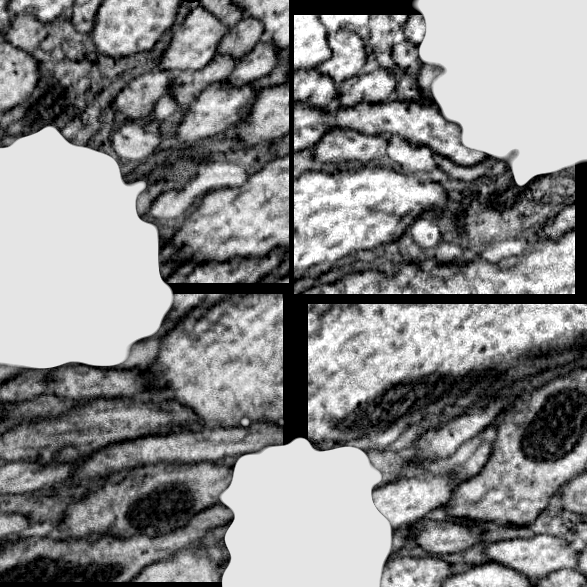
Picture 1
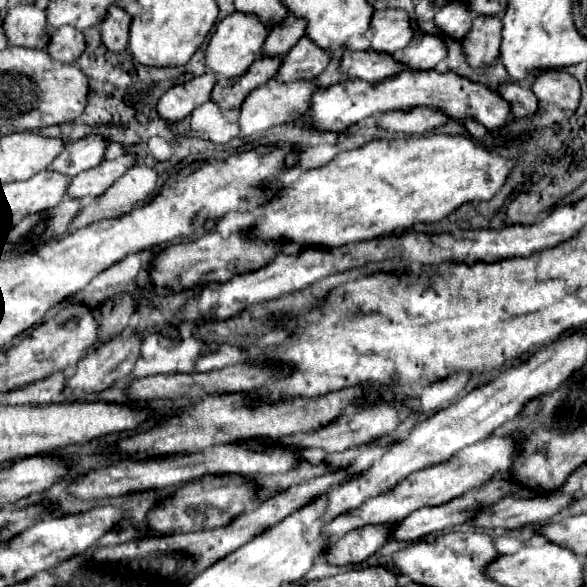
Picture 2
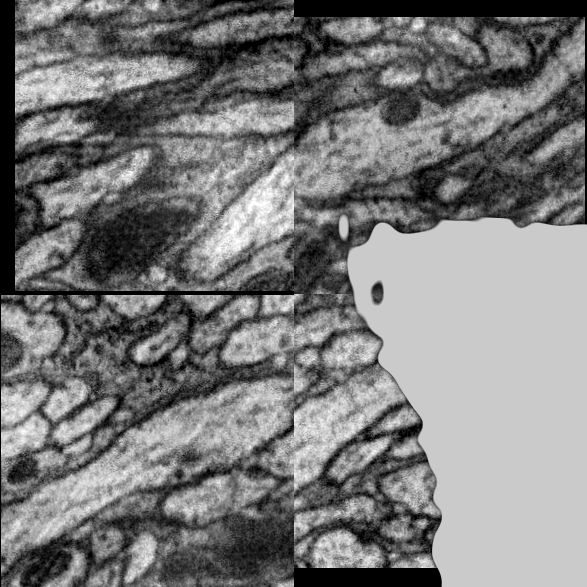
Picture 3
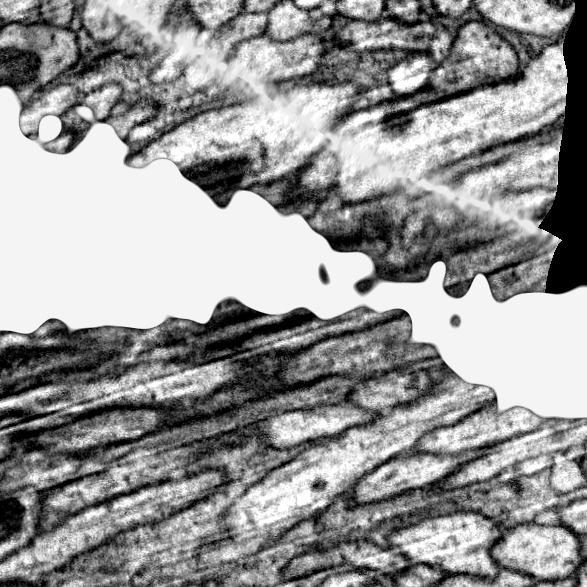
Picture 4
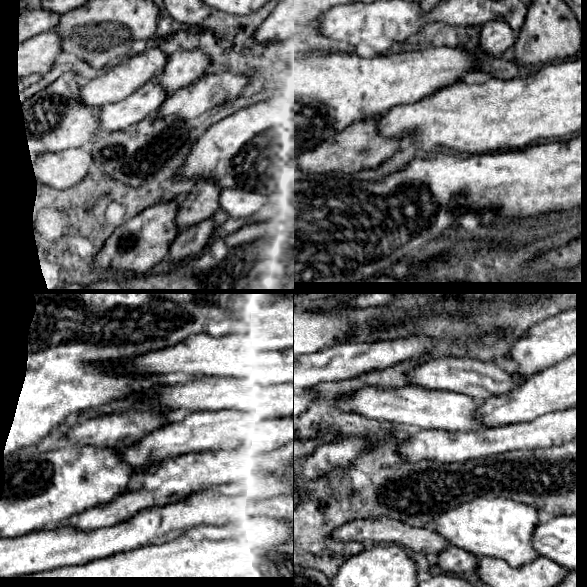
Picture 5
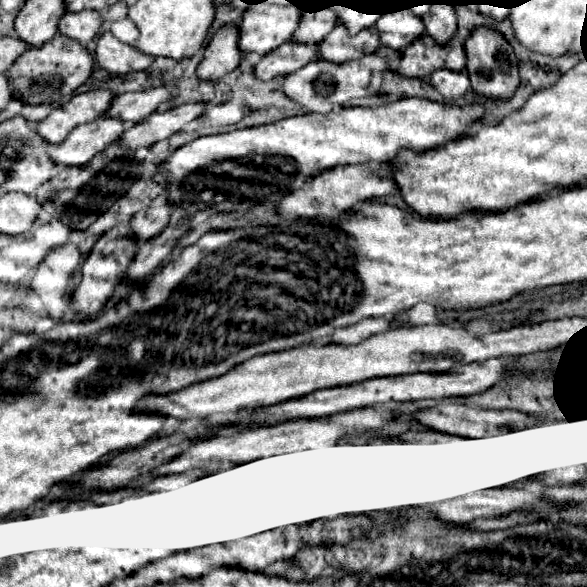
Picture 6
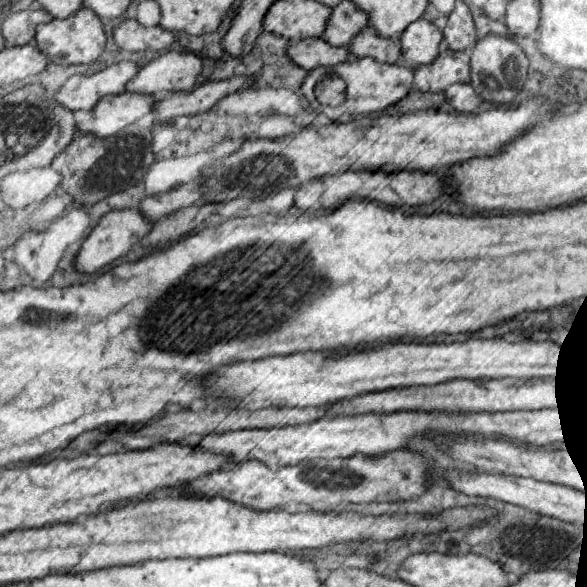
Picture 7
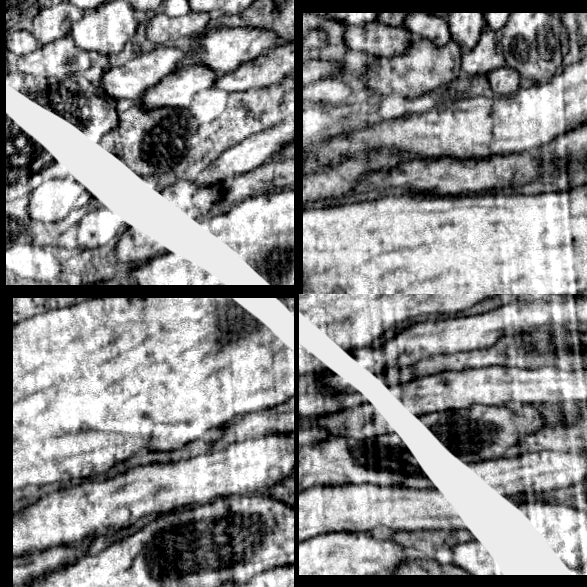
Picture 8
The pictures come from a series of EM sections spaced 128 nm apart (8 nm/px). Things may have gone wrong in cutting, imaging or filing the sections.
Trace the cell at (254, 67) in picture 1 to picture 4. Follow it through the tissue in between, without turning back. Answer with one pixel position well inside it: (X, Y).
(285, 22)

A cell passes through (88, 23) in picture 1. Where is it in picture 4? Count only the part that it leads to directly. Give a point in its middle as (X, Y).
(101, 22)

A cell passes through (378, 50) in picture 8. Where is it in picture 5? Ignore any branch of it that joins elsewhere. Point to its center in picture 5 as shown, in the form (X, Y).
(310, 4)

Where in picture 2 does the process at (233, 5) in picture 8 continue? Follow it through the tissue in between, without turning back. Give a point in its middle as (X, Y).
(178, 11)

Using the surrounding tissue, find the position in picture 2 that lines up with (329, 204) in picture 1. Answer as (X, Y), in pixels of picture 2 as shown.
(369, 186)

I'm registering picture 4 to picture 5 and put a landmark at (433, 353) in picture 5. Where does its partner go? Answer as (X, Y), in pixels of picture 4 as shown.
(404, 369)

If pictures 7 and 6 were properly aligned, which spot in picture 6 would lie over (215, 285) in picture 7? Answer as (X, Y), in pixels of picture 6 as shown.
(229, 281)

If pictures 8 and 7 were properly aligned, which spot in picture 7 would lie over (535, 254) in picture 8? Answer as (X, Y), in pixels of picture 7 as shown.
(496, 266)

